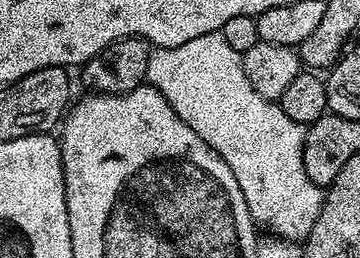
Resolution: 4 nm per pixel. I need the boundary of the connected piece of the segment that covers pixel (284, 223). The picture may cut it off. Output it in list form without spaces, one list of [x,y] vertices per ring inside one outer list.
[[[221,33],[193,37],[193,41],[185,41],[185,45],[176,47],[156,47],[152,50],[147,66],[146,82],[169,101],[169,105],[233,169],[233,177],[237,177],[237,185],[241,185],[241,197],[245,197],[245,205],[251,218],[264,232],[272,236],[292,241],[306,240],[323,208],[324,188],[309,181],[303,146],[307,132],[304,124],[293,121],[293,117],[285,117],[278,102],[261,97],[253,85],[249,85],[249,77],[245,77],[243,57],[237,49],[232,49],[225,42]]]

